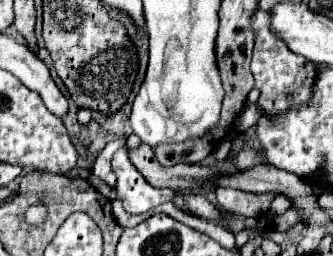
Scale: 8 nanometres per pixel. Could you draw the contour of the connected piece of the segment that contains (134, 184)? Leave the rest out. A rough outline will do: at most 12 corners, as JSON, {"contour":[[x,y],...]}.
{"contour":[[130,135],[112,157],[114,199],[130,215],[146,213],[178,191],[156,189],[128,159]]}

